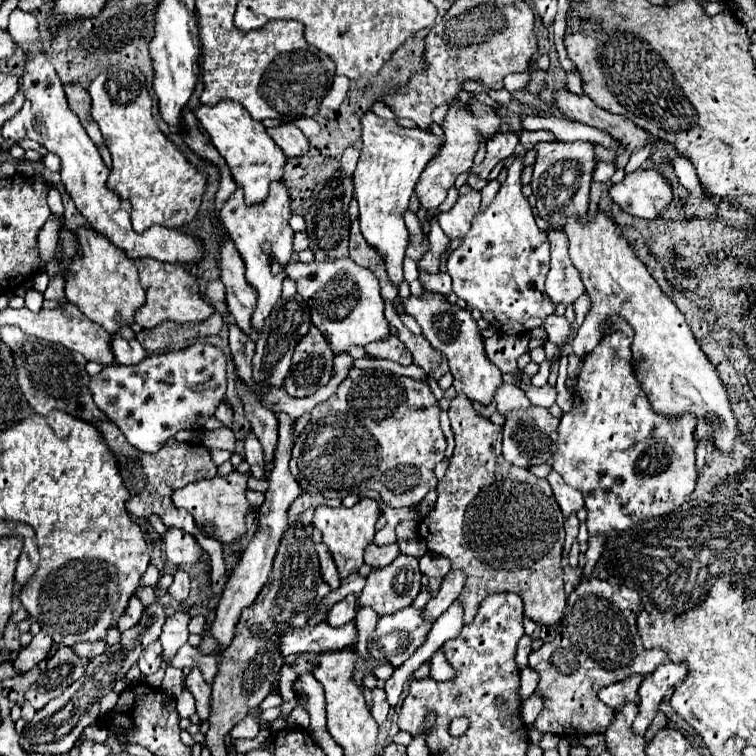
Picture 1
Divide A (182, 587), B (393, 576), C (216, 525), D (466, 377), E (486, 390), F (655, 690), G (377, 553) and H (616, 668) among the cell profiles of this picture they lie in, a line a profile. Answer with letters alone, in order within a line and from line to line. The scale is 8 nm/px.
A
B
C
D E
F
G
H

